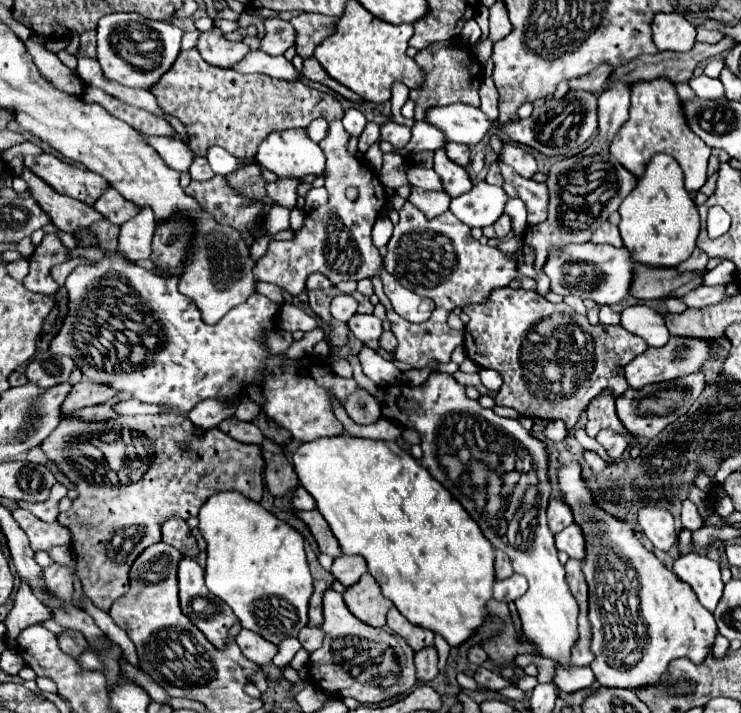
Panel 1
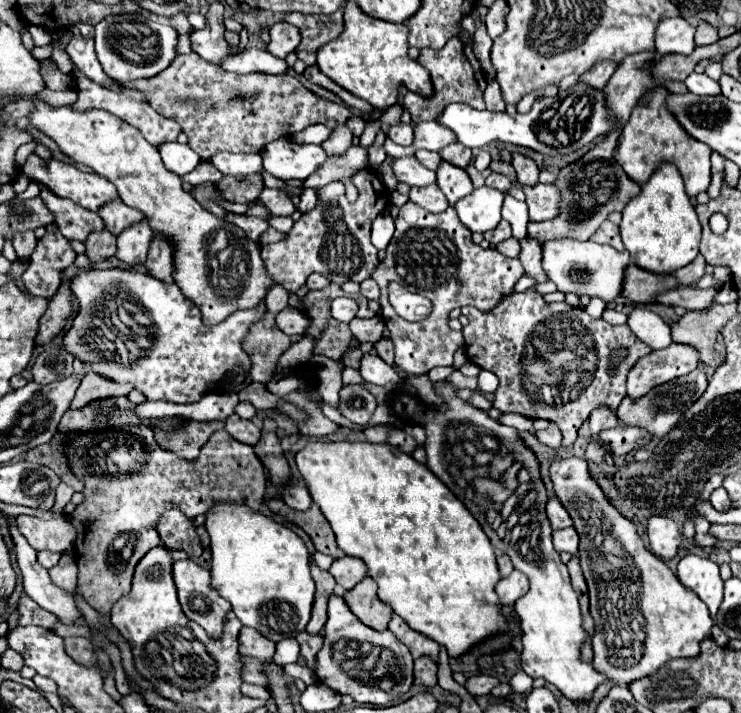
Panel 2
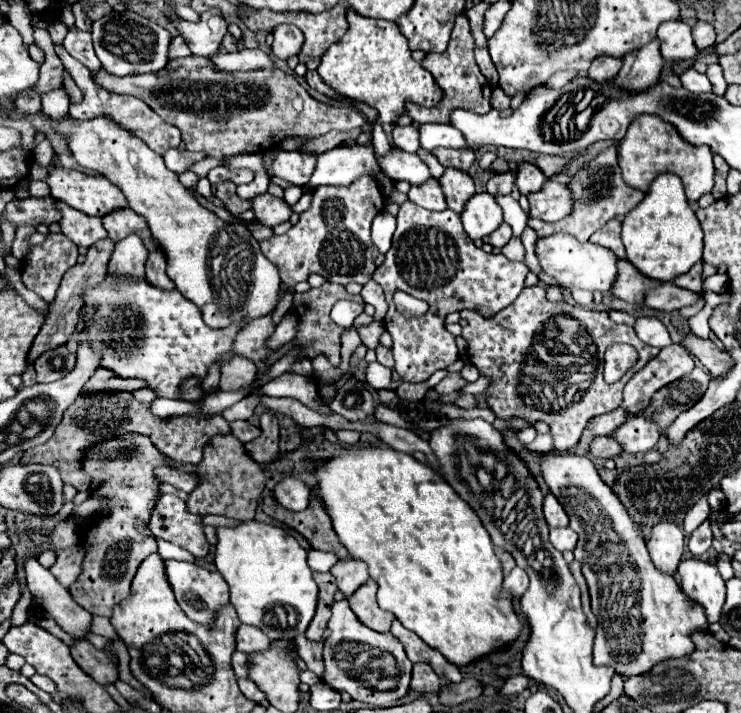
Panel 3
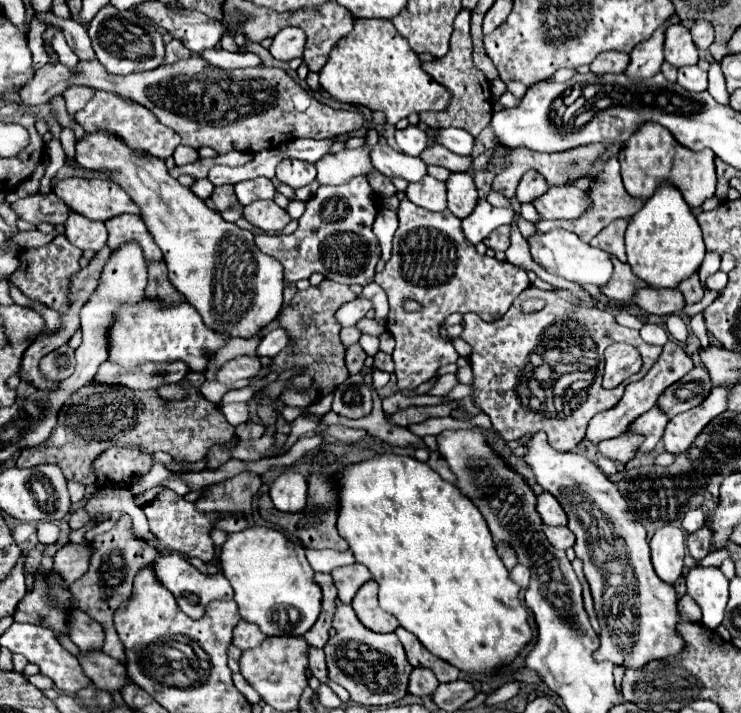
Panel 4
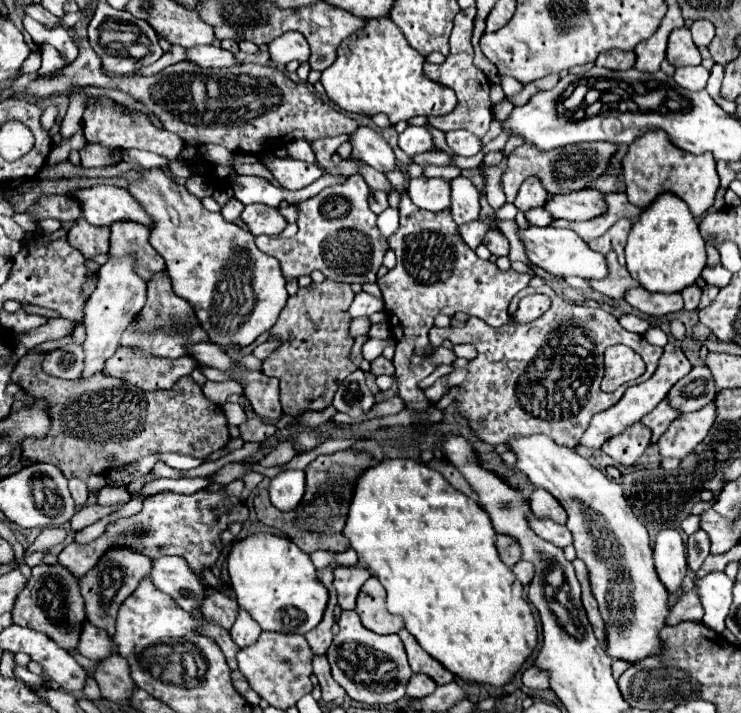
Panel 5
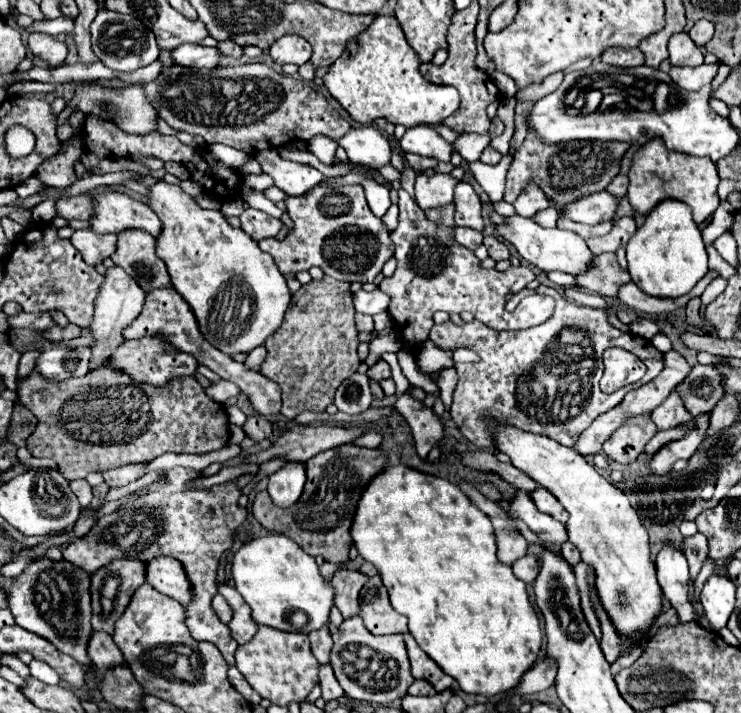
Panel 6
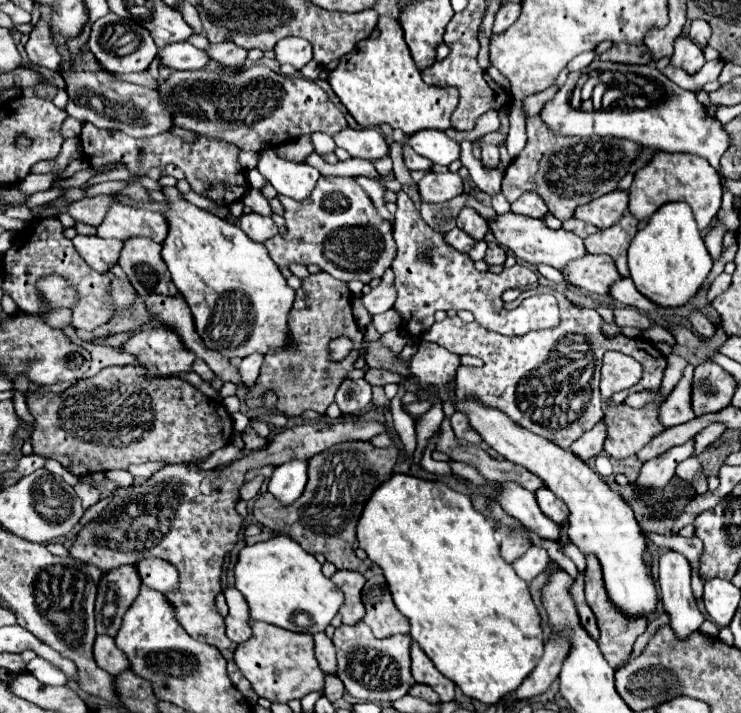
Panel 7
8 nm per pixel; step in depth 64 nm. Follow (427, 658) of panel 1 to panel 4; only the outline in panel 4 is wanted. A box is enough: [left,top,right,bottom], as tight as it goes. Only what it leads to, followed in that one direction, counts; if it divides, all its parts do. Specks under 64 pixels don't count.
[408,668,438,696]

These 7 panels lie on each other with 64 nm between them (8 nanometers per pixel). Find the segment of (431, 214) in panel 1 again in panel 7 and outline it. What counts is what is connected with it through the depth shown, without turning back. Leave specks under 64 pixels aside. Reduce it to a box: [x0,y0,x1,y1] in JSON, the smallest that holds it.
[418,172,462,202]

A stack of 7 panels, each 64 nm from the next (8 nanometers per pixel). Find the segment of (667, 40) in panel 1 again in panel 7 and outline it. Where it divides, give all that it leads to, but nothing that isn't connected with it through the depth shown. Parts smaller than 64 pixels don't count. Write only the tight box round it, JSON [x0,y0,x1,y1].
[672,38,704,74]

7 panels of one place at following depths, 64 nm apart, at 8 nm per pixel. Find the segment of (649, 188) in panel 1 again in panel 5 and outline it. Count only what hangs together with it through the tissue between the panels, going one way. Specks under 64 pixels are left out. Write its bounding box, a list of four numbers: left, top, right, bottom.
[626,194,706,292]

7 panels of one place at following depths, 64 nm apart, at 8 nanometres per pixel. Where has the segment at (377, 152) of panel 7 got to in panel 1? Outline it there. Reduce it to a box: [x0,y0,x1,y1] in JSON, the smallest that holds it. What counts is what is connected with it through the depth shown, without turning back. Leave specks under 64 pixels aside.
[408,162,442,190]

